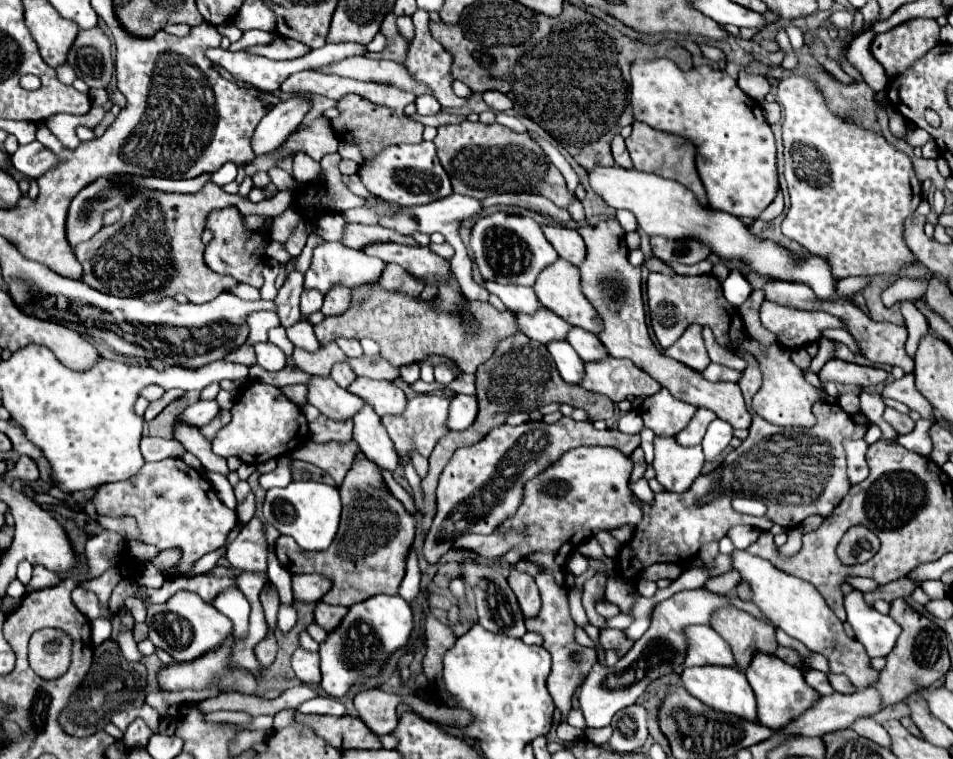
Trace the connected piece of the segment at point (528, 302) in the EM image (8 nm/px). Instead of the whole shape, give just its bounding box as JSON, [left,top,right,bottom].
[485,280,539,312]

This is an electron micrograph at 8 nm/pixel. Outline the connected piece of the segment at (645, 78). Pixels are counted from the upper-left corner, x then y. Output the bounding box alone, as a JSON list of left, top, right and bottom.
[631,58,779,220]

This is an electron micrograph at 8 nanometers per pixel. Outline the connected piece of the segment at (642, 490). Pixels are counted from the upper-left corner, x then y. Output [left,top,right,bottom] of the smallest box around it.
[629,478,654,502]

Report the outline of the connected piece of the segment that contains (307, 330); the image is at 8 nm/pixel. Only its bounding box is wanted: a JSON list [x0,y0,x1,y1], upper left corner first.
[287,322,319,350]

